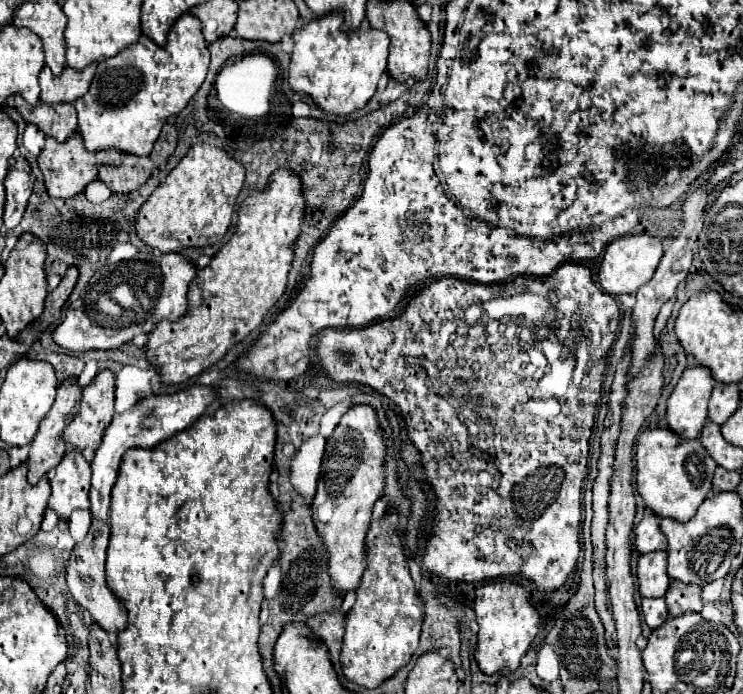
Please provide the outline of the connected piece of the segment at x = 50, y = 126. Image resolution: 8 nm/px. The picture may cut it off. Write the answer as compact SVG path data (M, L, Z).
M26 103L16 105L20 115L26 123L36 125L44 131L46 137L54 137L56 141L64 143L76 131L76 115L72 103L58 103L58 107L46 107L46 103L38 103L38 107L28 109Z

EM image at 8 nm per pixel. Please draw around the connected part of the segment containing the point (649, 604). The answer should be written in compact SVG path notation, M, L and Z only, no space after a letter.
M642 599L640 609L642 609L644 621L646 621L646 625L650 629L660 627L668 619L668 611L666 611L664 599Z

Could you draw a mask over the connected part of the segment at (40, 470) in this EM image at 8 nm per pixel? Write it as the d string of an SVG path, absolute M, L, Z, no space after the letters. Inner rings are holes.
M68 379L58 387L58 397L54 401L54 407L50 409L50 413L46 415L46 419L42 419L42 427L38 429L38 435L34 437L34 441L30 443L30 455L28 455L28 483L38 483L46 473L50 473L64 457L66 445L62 443L62 431L64 427L74 419L76 411L78 411L78 399L82 397L82 389L78 387L76 379Z

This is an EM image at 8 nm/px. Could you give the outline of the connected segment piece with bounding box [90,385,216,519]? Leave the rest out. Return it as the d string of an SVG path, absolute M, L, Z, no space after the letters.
M198 385L192 387L188 391L182 393L174 393L174 395L150 395L150 397L142 397L138 399L138 403L128 409L122 415L116 415L110 423L110 427L104 433L102 445L98 447L94 461L92 461L92 489L90 489L90 511L92 515L98 515L98 519L108 519L110 513L110 491L116 483L118 471L120 471L120 463L122 457L128 449L152 449L158 443L170 439L172 435L176 435L178 431L188 429L196 417L200 413L204 413L212 403L214 403L216 395L212 391L212 387L206 385Z

